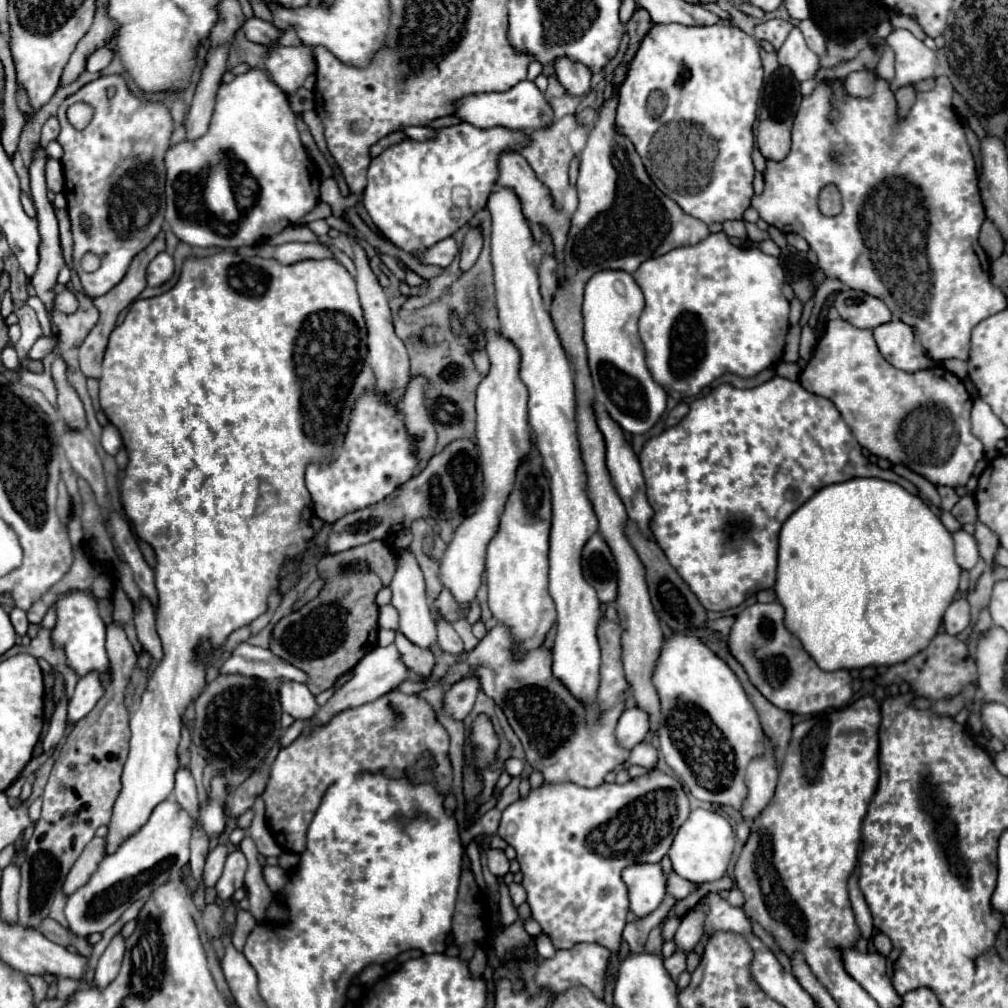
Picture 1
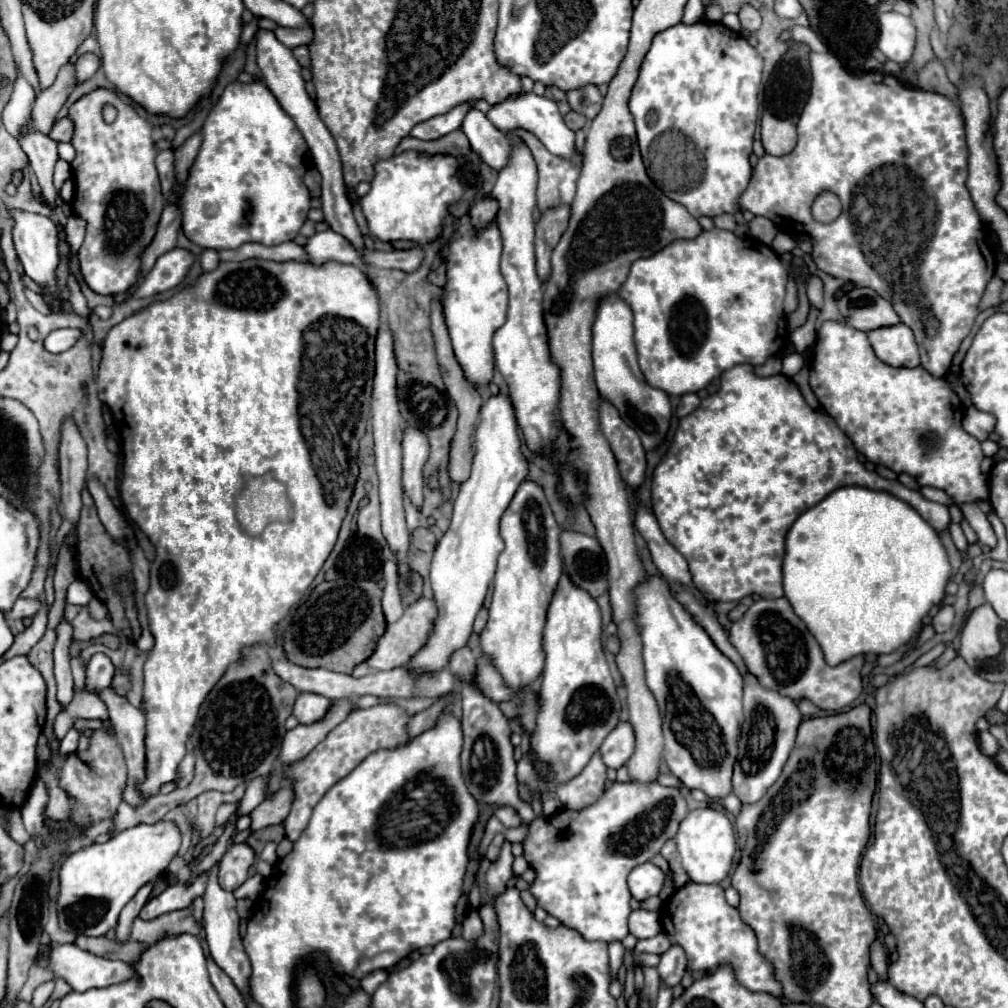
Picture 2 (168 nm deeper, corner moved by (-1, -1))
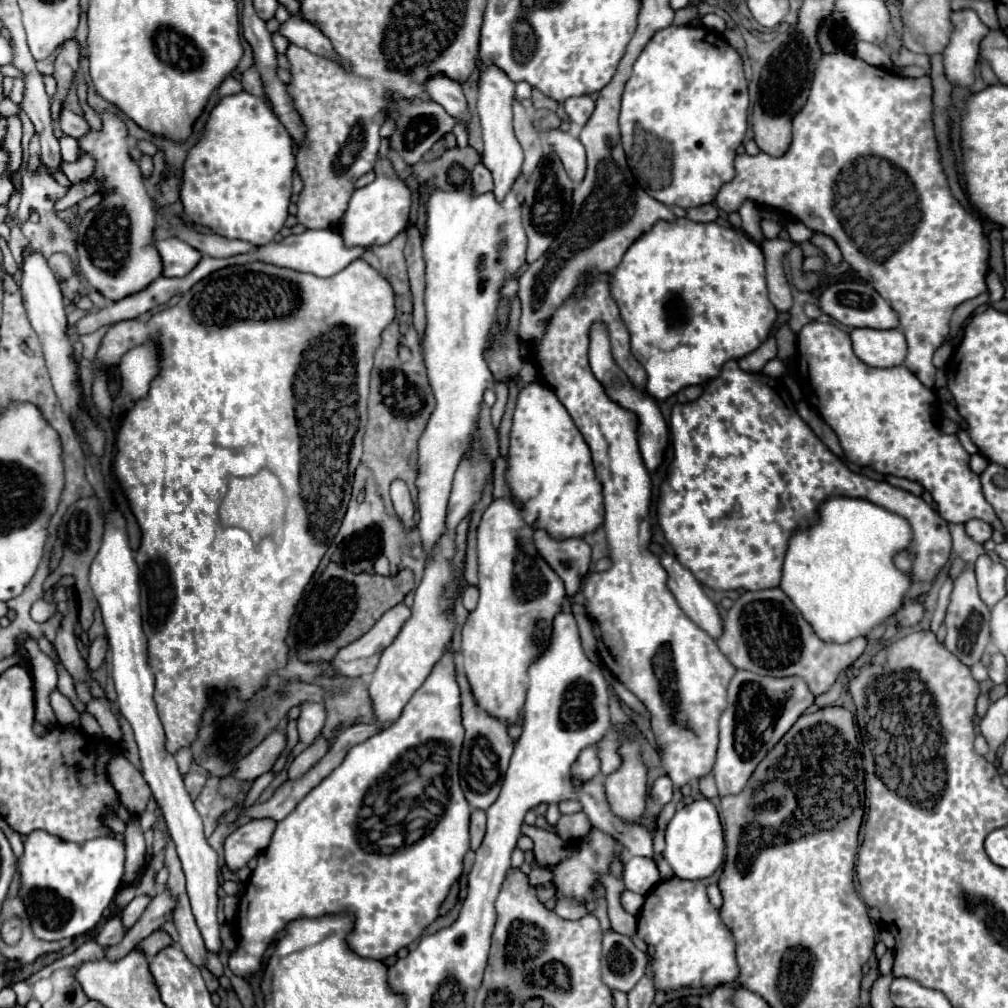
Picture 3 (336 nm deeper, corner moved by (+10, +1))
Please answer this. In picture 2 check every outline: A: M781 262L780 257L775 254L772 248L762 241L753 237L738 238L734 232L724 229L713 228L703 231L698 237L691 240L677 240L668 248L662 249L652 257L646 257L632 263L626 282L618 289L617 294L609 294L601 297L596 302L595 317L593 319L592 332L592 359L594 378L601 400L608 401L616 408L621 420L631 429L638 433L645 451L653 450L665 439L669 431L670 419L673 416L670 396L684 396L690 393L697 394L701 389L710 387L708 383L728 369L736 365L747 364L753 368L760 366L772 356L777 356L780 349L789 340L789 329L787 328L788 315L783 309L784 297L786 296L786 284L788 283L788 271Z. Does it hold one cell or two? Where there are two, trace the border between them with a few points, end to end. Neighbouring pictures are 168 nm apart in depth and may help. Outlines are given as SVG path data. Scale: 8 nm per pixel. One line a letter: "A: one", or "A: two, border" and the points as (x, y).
A: two, border (616, 294), (625, 300), (633, 315), (633, 340), (640, 372), (652, 386), (669, 396)

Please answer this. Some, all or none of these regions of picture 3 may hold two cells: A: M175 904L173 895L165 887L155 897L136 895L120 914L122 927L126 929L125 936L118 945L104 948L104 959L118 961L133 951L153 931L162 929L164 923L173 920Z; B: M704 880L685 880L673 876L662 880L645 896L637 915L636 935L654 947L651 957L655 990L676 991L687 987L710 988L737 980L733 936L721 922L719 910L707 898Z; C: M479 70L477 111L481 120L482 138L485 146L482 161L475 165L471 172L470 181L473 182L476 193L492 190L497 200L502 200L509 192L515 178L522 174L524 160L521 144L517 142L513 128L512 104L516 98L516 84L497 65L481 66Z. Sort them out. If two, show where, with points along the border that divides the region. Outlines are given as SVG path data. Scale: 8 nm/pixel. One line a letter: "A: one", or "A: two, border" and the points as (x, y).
A: two, border (152, 897), (140, 916), (126, 930)
B: one
C: two, border (482, 160), (492, 174), (493, 189)

